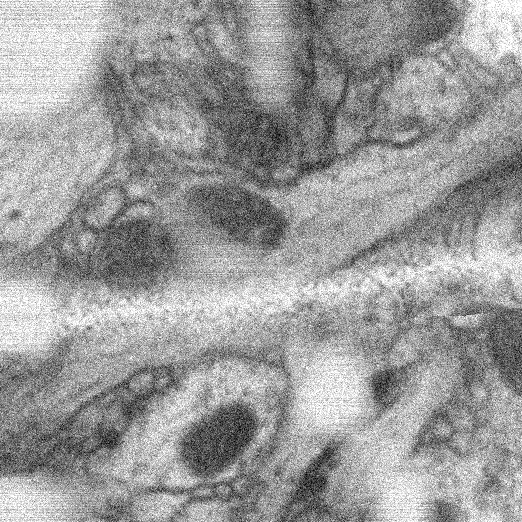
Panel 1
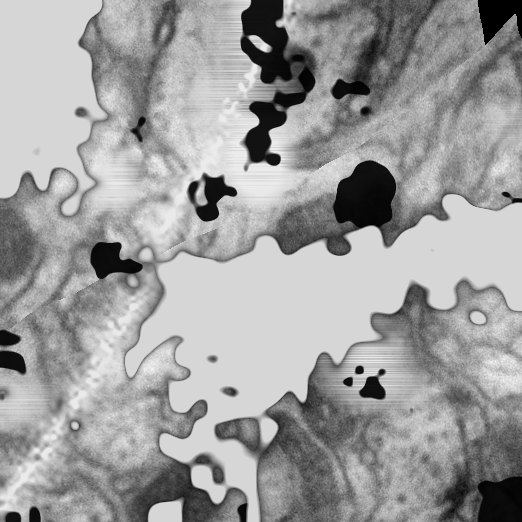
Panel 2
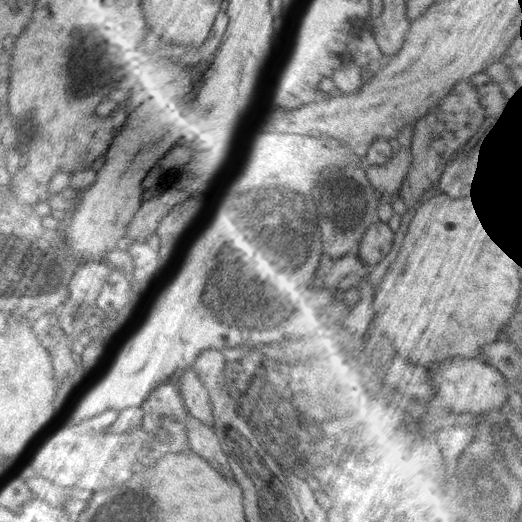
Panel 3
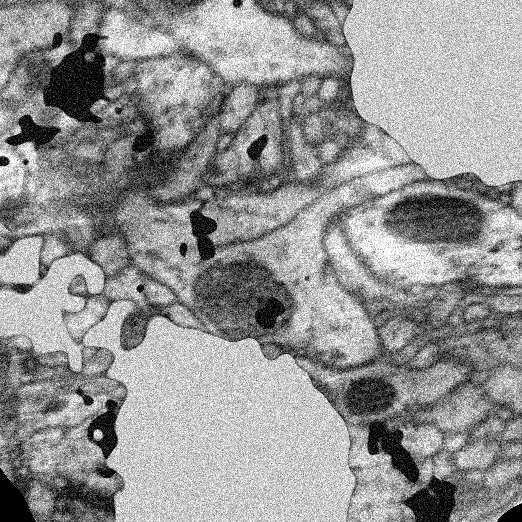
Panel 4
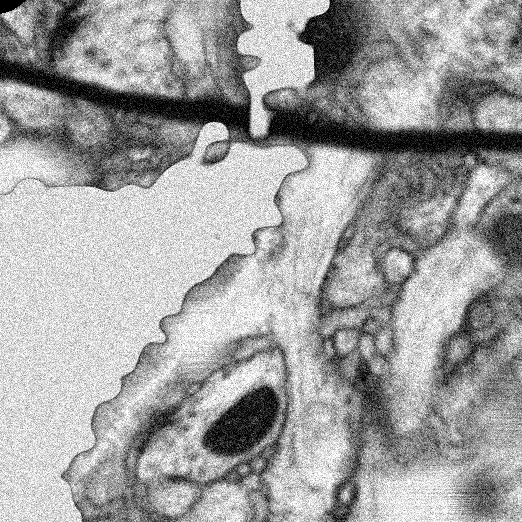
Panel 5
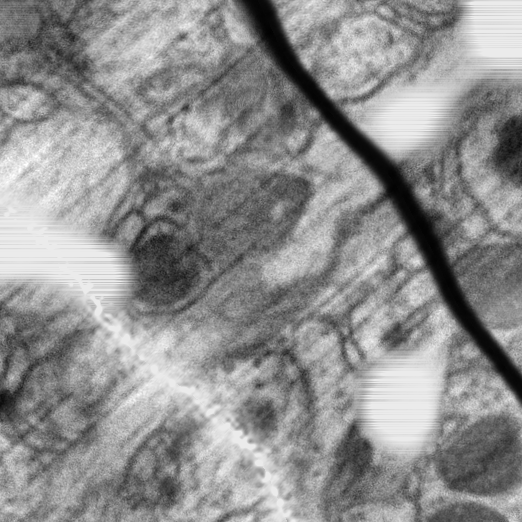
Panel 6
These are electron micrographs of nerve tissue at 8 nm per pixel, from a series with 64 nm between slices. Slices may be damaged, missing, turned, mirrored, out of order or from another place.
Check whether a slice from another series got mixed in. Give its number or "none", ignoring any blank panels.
none

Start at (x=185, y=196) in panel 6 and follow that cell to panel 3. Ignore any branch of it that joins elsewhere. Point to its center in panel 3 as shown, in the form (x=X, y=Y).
(x=343, y=273)

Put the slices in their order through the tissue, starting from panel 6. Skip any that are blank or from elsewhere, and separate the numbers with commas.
6, 1, 3, 2, 5, 4

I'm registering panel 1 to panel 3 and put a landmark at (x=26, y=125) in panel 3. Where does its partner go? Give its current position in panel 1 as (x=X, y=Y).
(x=485, y=498)

